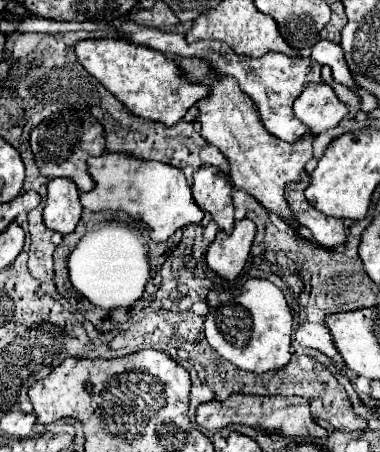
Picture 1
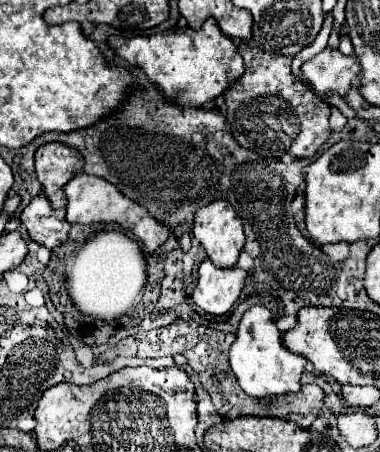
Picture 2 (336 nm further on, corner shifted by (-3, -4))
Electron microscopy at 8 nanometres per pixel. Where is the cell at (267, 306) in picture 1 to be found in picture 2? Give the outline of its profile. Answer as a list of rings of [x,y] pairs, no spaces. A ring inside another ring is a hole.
[[[261,304],[251,306],[243,314],[235,336],[237,338],[235,338],[231,352],[229,352],[229,364],[237,376],[239,386],[249,396],[263,398],[263,396],[271,396],[271,394],[297,392],[301,388],[299,380],[301,380],[301,374],[305,370],[307,360],[301,354],[291,352],[283,344],[283,336],[275,326],[273,312],[267,306],[261,306]]]

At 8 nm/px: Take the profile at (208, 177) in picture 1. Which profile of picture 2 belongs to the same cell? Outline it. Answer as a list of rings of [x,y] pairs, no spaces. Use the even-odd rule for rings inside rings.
[[[223,198],[213,200],[197,210],[193,236],[205,248],[207,258],[219,268],[235,266],[245,244],[243,222],[235,208],[231,208],[231,204]]]

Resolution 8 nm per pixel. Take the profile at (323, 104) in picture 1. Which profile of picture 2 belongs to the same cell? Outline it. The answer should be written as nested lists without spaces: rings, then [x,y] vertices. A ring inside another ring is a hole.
[[[325,48],[301,66],[301,74],[321,98],[329,98],[333,94],[345,96],[353,80],[359,76],[359,62],[355,56],[343,56],[339,50]]]

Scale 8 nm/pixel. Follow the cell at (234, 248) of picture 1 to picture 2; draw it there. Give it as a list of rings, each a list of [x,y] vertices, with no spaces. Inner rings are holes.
[[[205,258],[199,264],[197,272],[199,272],[197,286],[191,294],[193,302],[203,312],[209,312],[215,316],[227,314],[245,286],[247,272],[241,270],[239,266],[219,268],[209,258]]]

